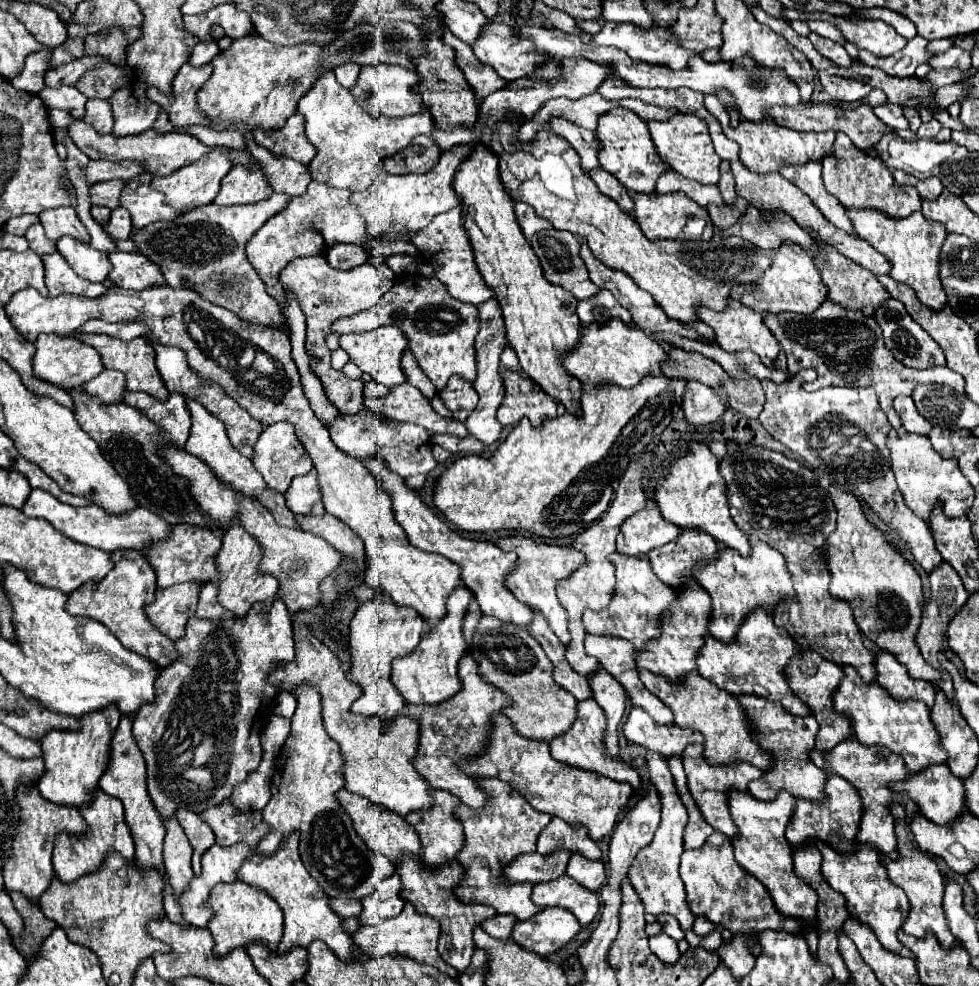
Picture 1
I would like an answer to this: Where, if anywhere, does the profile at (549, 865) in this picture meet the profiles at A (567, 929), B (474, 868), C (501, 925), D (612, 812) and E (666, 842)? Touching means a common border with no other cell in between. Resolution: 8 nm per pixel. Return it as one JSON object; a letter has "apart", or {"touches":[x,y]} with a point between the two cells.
{"A":"apart","B":{"touches":[510,864]},"C":"apart","D":"apart","E":"apart"}

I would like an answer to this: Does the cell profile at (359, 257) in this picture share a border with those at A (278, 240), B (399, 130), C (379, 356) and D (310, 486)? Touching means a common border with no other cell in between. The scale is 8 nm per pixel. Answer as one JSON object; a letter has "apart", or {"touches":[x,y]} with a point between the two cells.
{"A":{"touches":[344,243]},"B":"apart","C":"apart","D":"apart"}

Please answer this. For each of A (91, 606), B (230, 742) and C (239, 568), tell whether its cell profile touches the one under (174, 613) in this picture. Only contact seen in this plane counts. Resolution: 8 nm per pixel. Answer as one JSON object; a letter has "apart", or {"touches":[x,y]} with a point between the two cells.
{"A":{"touches":[152,623]},"B":{"touches":[185,628]},"C":"apart"}

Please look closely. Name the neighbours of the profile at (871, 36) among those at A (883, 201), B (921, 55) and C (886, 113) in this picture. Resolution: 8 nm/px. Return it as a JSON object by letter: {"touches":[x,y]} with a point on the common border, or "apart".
{"A":"apart","B":{"touches":[885,56]},"C":"apart"}

